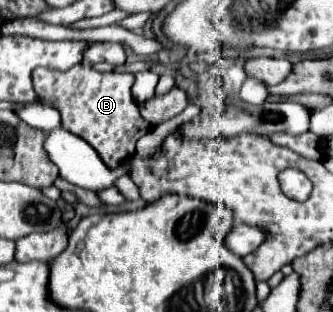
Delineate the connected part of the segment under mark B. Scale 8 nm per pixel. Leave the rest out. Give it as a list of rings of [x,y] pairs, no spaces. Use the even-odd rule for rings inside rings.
[[[77,64],[67,72],[47,68],[37,68],[33,72],[33,86],[39,98],[57,102],[63,128],[93,146],[109,168],[117,168],[131,158],[135,154],[137,140],[151,129],[131,96],[133,82],[135,76],[129,72],[97,72],[89,64]]]

